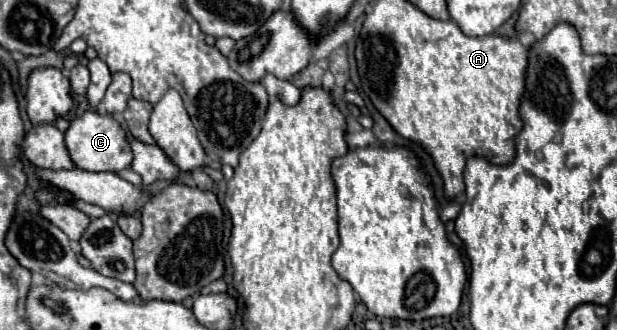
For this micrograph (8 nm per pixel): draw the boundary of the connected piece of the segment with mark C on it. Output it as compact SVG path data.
M88 111L82 117L74 117L64 133L64 145L74 167L82 171L122 171L130 167L130 147L126 147L126 129L110 115L98 115Z

